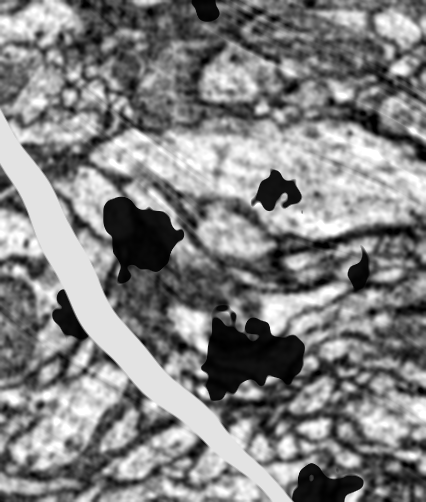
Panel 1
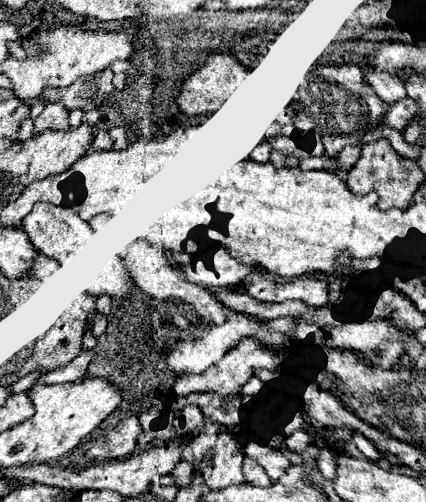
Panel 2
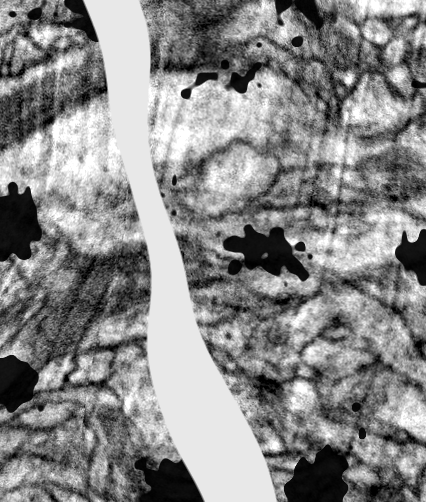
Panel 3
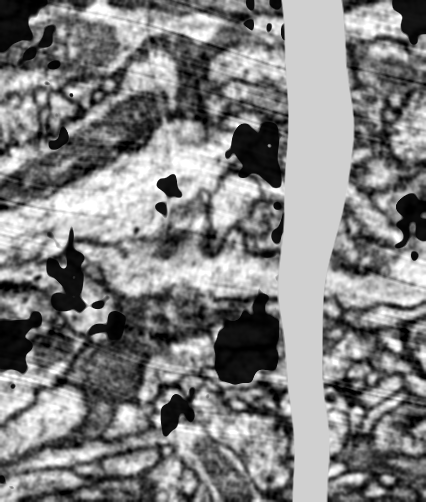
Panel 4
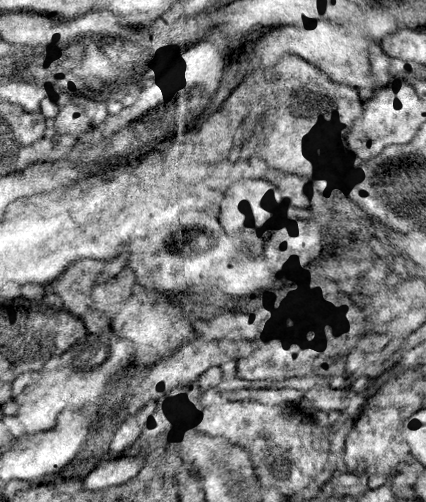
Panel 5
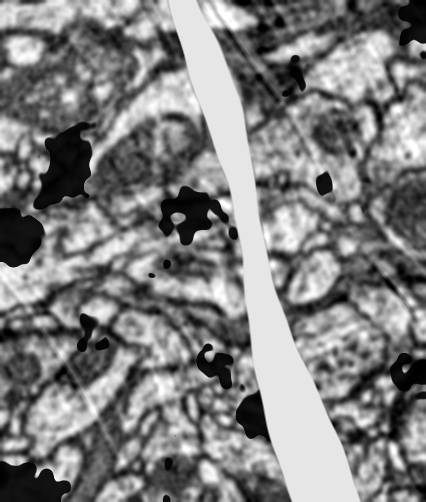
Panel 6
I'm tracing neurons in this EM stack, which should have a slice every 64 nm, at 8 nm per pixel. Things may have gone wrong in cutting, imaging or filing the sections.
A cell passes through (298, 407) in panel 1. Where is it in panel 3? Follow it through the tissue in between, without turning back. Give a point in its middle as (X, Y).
(283, 335)

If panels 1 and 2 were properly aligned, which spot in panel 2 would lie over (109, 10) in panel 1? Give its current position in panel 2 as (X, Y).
(72, 29)

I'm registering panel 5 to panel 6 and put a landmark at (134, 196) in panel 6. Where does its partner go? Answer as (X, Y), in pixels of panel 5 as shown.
(162, 154)

